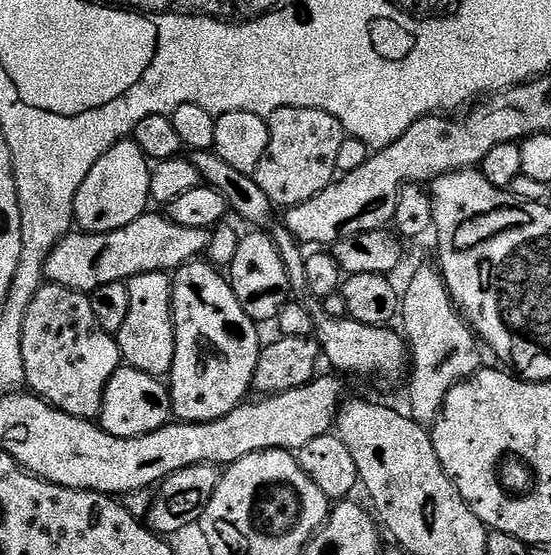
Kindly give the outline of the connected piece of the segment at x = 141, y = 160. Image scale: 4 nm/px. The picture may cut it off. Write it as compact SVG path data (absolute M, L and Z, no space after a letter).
M134 138L120 139L101 156L89 169L89 177L81 185L75 198L75 223L80 232L92 235L93 233L109 233L113 229L121 229L137 217L148 214L147 203L151 198L151 169L152 164L147 154L138 145Z

